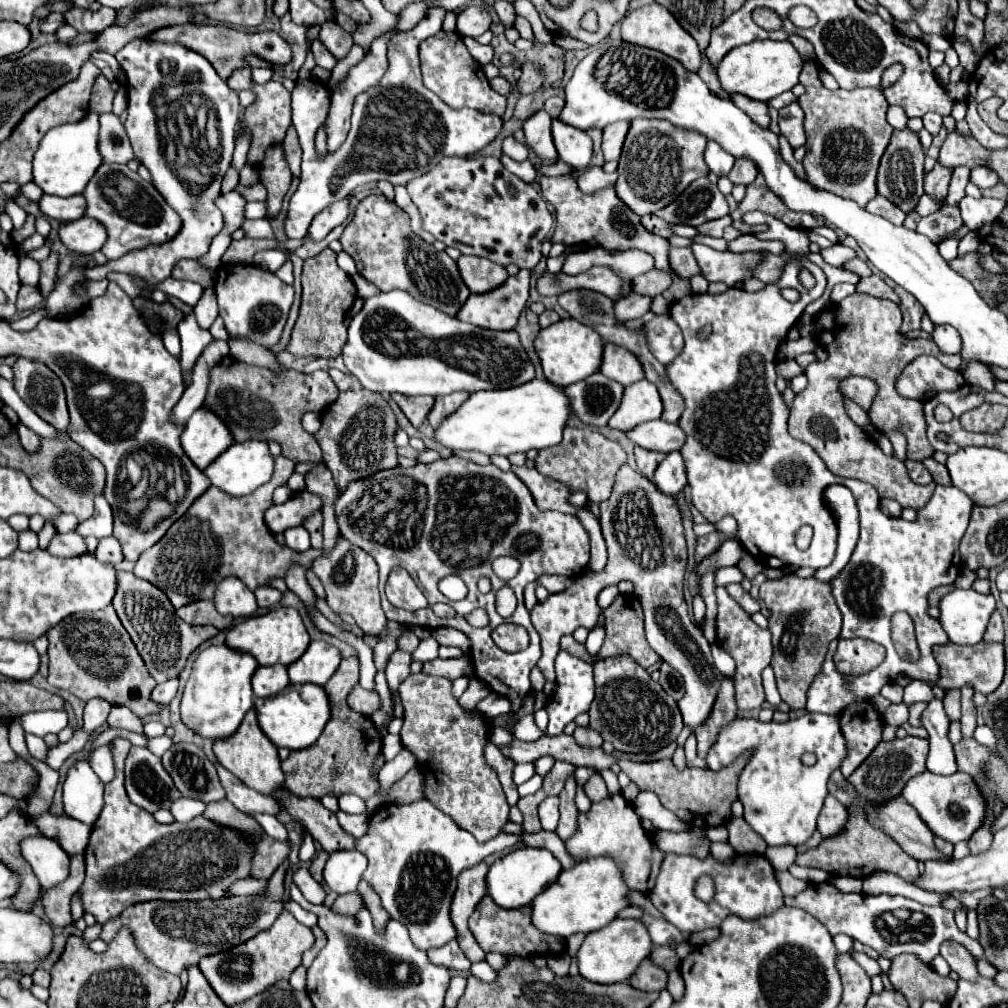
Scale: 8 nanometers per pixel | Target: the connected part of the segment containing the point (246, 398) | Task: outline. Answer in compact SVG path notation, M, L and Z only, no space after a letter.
M227 356L211 370L211 384L207 390L205 406L219 414L221 420L229 420L235 442L275 438L283 448L283 456L295 462L321 460L321 448L315 436L303 430L301 416L309 410L325 410L331 402L335 402L339 394L337 386L323 370L317 370L311 376L285 370L283 376L283 380L275 380L273 372Z

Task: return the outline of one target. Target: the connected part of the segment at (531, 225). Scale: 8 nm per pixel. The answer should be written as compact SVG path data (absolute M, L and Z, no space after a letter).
M477 154L477 158L443 158L429 172L425 172L419 178L413 178L407 184L407 190L413 204L419 208L423 230L431 232L435 240L441 240L443 244L457 248L461 254L483 256L503 266L517 264L519 268L535 268L537 262L543 258L541 244L553 228L553 216L547 210L547 202L543 200L543 196L531 184L511 174L501 164L501 160L483 154Z

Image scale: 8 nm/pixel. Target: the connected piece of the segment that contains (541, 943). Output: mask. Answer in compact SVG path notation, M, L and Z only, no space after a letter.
M483 896L475 912L469 918L469 928L485 952L499 952L505 956L557 956L565 952L565 940L559 936L549 936L539 932L531 922L531 906L517 910L505 910L497 906L491 896Z

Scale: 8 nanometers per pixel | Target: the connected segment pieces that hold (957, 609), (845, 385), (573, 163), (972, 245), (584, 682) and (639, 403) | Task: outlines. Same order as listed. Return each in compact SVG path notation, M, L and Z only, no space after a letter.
M955 588L939 602L939 624L953 644L977 644L993 610L995 598L991 594Z
M849 376L841 382L841 392L847 394L853 402L857 402L865 412L869 412L873 400L877 396L877 384L871 378Z
M553 120L551 136L557 148L557 154L563 162L567 162L575 170L585 170L589 166L593 150L591 150L591 138L587 136L587 132L569 124L561 124L561 120Z
M969 231L959 242L958 256L975 251L980 244L977 231Z
M559 652L555 660L555 670L557 670L557 690L549 698L545 710L549 712L549 726L545 730L547 736L559 736L563 734L563 728L575 720L579 712L587 712L593 696L595 696L595 684L593 684L593 666L589 662L583 662L567 652Z
M643 378L625 388L623 402L621 402L619 410L611 416L609 428L629 432L643 422L661 418L661 414L663 414L661 396L659 396L655 384L651 384L649 380Z

